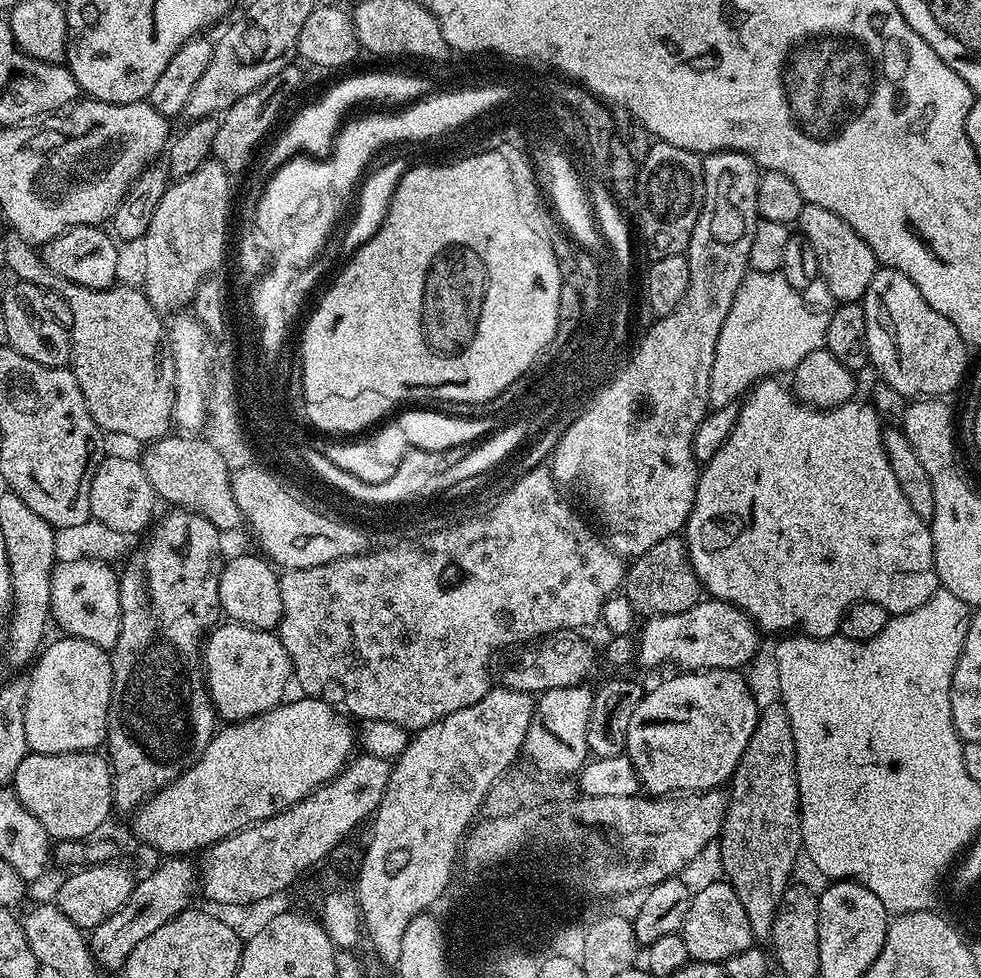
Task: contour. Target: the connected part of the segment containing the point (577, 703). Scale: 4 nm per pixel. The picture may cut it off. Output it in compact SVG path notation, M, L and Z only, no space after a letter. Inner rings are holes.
M575 684L569 688L554 688L539 693L534 700L534 720L542 731L535 727L526 730L523 759L533 764L537 773L548 776L568 776L579 773L588 763L590 753L586 742L586 730L590 722L593 689Z

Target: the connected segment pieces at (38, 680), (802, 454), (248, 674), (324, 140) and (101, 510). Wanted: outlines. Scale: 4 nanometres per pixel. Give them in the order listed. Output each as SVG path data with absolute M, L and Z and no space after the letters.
M67 634L59 638L61 640L54 641L52 645L49 643L37 655L27 673L28 693L24 707L26 742L31 751L42 754L99 749L108 739L112 657L94 642Z
M776 378L761 380L752 385L750 391L743 397L742 403L739 405L736 421L734 422L734 430L730 430L730 434L726 438L726 442L722 442L722 446L711 456L707 462L699 469L696 477L696 493L694 494L694 506L690 510L688 520L682 529L682 539L684 547L688 550L688 561L692 564L692 570L696 577L700 579L700 587L711 599L721 600L727 604L733 604L736 608L740 608L752 620L757 629L761 633L780 632L776 634L792 634L796 633L802 636L813 636L821 640L827 636L835 636L839 633L840 623L846 614L846 610L851 604L857 604L865 600L866 602L878 602L878 606L882 606L890 614L899 614L901 612L909 612L918 606L922 606L936 592L938 581L936 579L936 567L934 566L934 550L932 549L932 529L929 521L916 513L914 506L910 506L910 502L906 498L906 494L902 494L902 486L898 482L898 478L892 469L892 463L888 461L888 455L884 449L884 434L882 431L882 417L876 413L871 403L856 404L857 402L849 402L838 406L837 408L809 408L807 404L800 403L787 387L780 385L781 381Z
M217 623L216 627L209 631L202 645L202 663L204 679L208 682L208 694L212 697L212 706L216 709L217 717L224 722L245 720L271 708L277 708L285 699L284 691L288 688L288 680L290 684L293 679L292 663L279 635L267 628L251 628L248 624Z
M364 72L361 76L348 76L337 84L332 84L313 104L308 104L288 124L288 129L272 144L272 149L264 156L268 170L275 170L296 156L323 158L332 151L338 133L345 123L351 108L359 104L388 104L384 106L407 106L429 95L430 88L420 76L408 72Z
M105 455L90 482L91 519L127 534L143 533L153 523L152 511L156 504L158 505L156 491L154 486L150 486L150 478L146 478L146 470L139 459Z

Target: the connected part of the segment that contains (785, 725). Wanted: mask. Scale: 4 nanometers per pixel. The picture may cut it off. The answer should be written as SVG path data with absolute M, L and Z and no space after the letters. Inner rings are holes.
M773 700L765 709L761 709L755 726L755 732L739 759L735 774L728 786L727 812L716 842L720 864L726 883L738 894L742 910L750 922L750 930L757 941L767 941L772 934L774 914L782 902L782 894L788 889L791 874L803 840L801 838L800 801L797 794L796 747L789 716L778 700Z

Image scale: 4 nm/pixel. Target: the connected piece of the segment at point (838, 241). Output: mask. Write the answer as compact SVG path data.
M805 203L798 221L798 232L814 246L814 254L818 257L819 279L830 286L830 294L834 294L837 302L860 302L866 294L866 286L870 286L870 278L874 278L878 267L875 250L866 246L866 242L838 214L830 214L817 204Z

